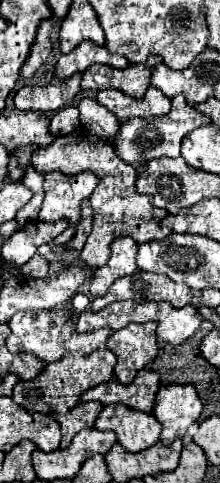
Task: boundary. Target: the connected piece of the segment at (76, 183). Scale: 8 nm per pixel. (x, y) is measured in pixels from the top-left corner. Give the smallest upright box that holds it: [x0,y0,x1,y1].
[38,172,98,226]

